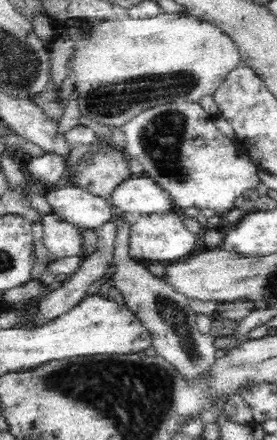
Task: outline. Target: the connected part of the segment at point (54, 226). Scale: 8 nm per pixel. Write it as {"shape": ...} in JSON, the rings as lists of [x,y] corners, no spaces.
{"shape":[[[58,215],[41,217],[42,243],[46,247],[46,258],[49,262],[79,256],[82,253],[82,235],[77,228],[62,221]]]}

